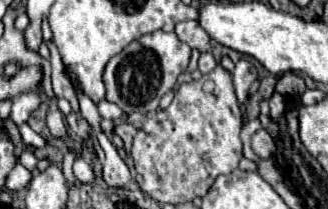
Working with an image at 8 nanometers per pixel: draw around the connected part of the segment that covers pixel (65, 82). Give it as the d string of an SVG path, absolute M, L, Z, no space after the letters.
M45 42L51 50L51 82L53 82L53 92L57 98L67 98L71 102L71 108L73 112L79 112L79 102L77 102L77 96L69 84L69 78L63 74L63 62L61 62L61 56L57 52L57 48L51 44L51 42Z

